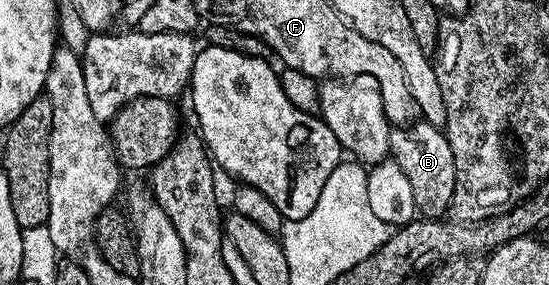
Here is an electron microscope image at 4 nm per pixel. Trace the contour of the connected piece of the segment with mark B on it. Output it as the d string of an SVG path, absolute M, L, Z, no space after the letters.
M427 120L398 129L393 128L389 137L390 157L410 180L417 212L428 219L443 218L451 208L456 170L453 150L447 134Z

